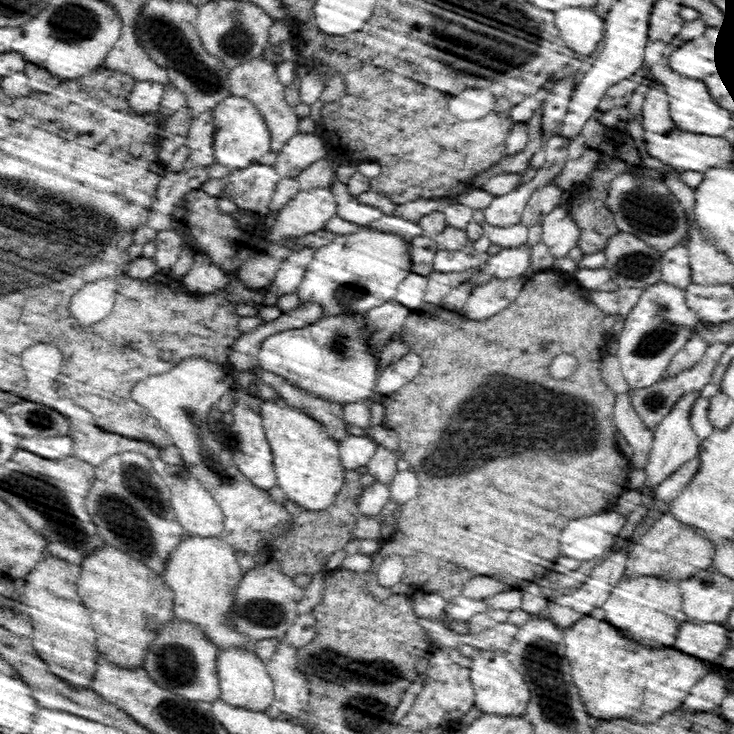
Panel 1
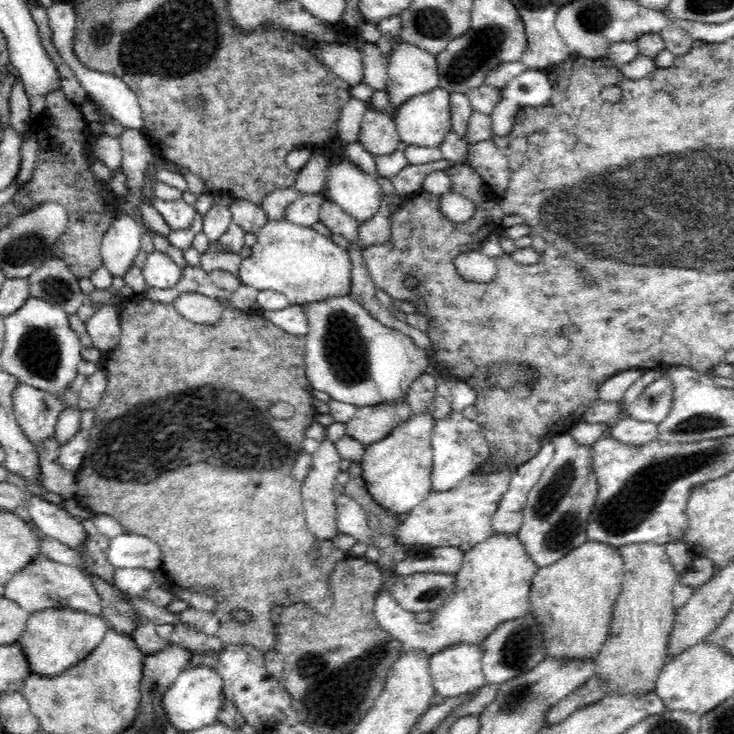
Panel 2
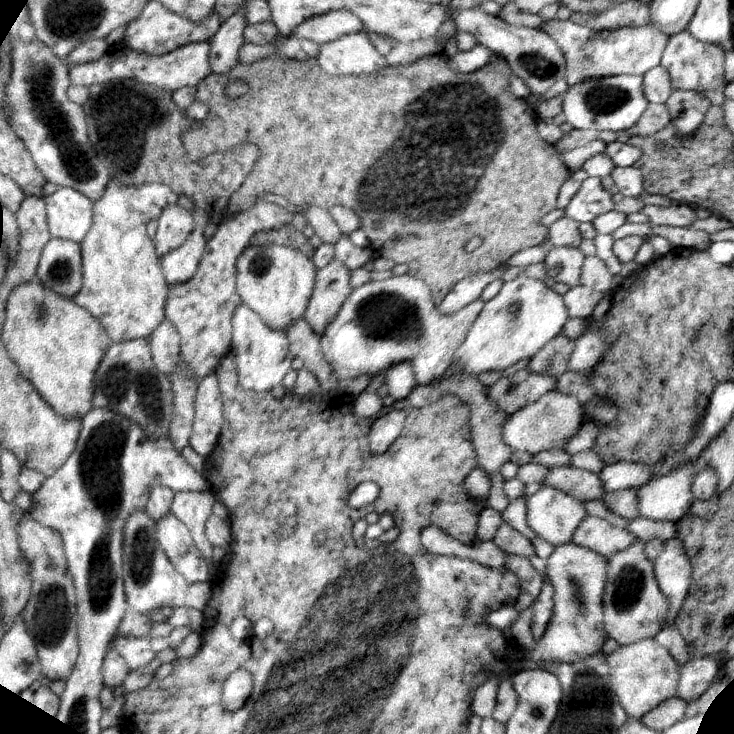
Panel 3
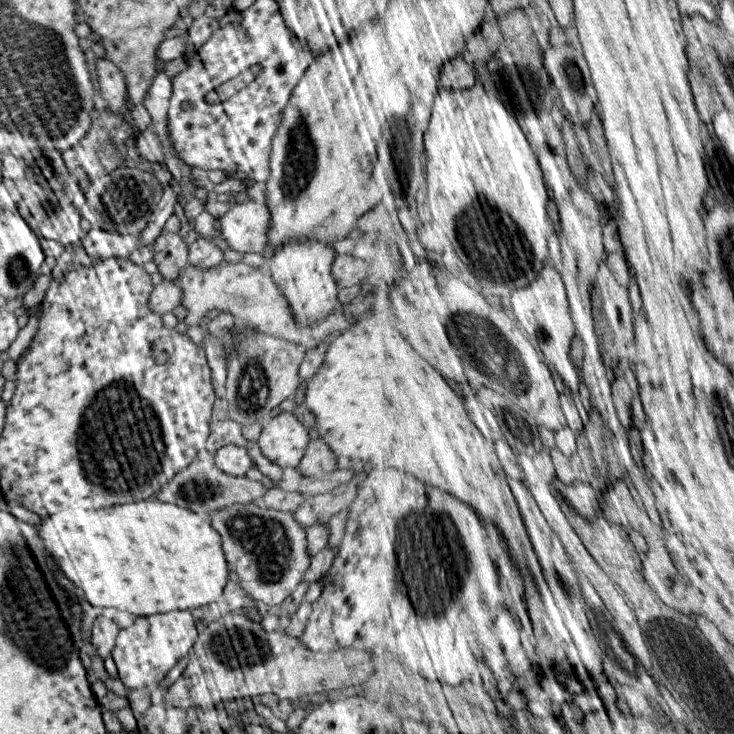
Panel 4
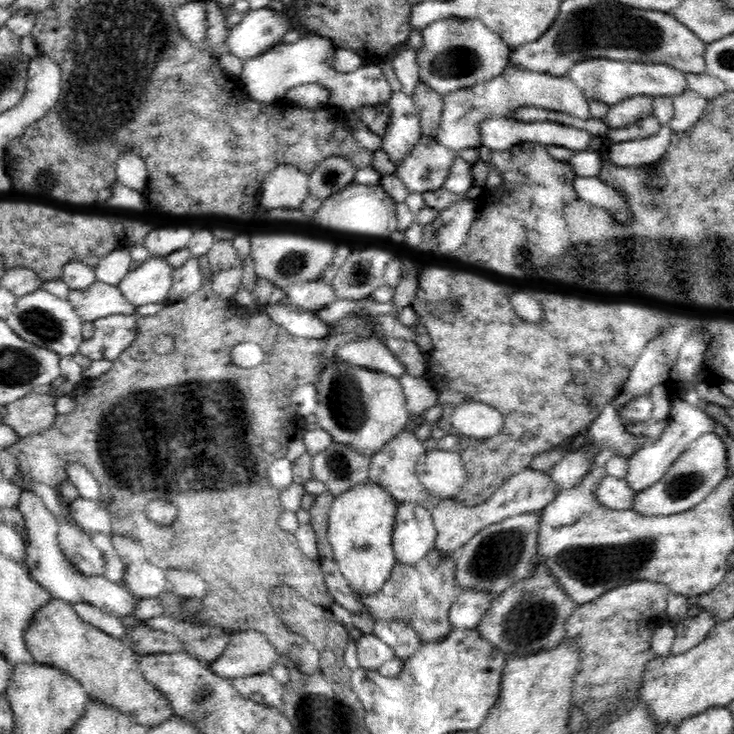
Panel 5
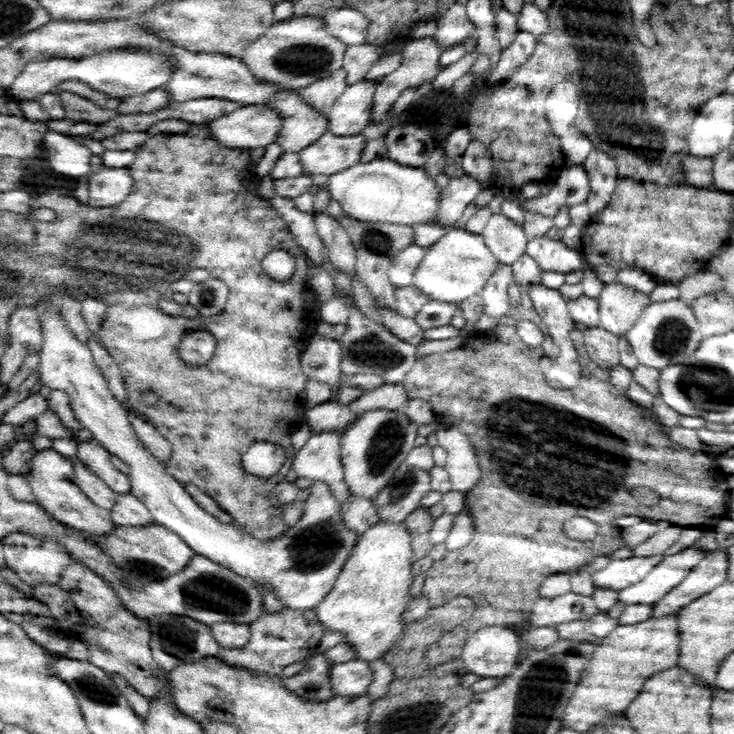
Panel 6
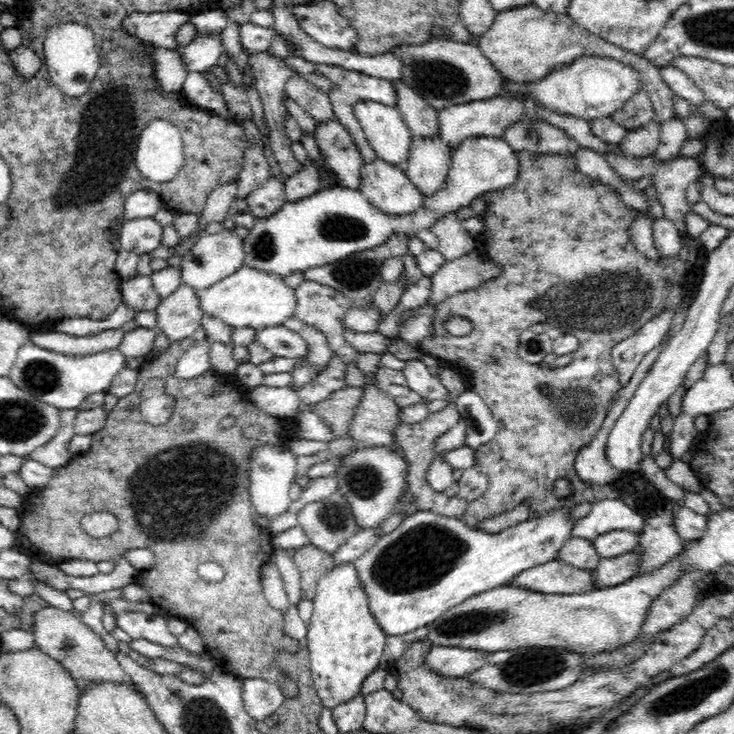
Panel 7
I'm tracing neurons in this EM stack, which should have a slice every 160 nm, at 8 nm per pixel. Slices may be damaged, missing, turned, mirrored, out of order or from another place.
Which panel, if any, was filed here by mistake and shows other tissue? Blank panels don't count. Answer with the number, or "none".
4

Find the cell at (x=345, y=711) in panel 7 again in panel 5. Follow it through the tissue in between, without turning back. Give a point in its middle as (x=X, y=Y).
(x=370, y=653)

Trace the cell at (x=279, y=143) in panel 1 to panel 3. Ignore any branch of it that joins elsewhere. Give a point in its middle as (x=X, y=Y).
(x=595, y=534)

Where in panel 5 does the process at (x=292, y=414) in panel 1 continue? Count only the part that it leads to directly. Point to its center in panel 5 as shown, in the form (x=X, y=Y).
(x=361, y=530)

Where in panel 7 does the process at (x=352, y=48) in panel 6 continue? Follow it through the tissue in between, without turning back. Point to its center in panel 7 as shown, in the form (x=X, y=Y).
(x=350, y=85)

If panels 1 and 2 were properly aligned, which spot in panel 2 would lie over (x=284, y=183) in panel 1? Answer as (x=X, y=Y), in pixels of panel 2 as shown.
(x=386, y=174)

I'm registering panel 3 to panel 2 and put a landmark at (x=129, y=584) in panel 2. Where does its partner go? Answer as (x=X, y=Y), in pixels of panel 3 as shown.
(x=329, y=25)

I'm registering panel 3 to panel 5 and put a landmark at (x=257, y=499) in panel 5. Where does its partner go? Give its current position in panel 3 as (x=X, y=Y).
(x=345, y=185)

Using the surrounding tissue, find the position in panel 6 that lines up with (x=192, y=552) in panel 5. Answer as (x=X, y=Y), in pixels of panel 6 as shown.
(x=545, y=559)

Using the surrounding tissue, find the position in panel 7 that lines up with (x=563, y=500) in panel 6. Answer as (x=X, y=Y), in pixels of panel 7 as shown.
(x=179, y=540)

